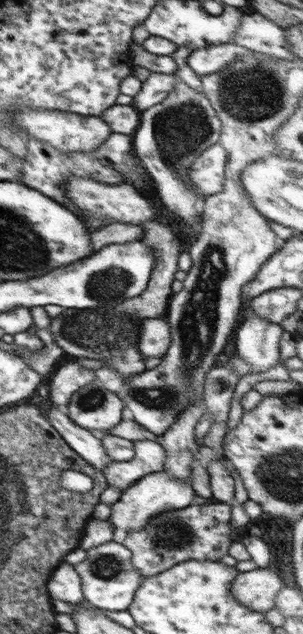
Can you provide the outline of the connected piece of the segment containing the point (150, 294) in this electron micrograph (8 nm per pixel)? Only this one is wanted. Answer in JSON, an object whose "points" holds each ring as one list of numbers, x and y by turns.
{"points":[[152,219,144,221,143,240,154,250,154,269,150,275,147,287,142,294,128,298,122,303,115,303,98,308,64,309,64,311,51,318,49,331,56,344,64,352,74,356,102,361,102,367,114,369,121,374,123,381,144,372,146,369,144,356,139,353,138,337,142,319,163,318,167,314,168,302,172,296,171,286,175,274,180,270,179,256,182,240,170,228,170,224]]}

